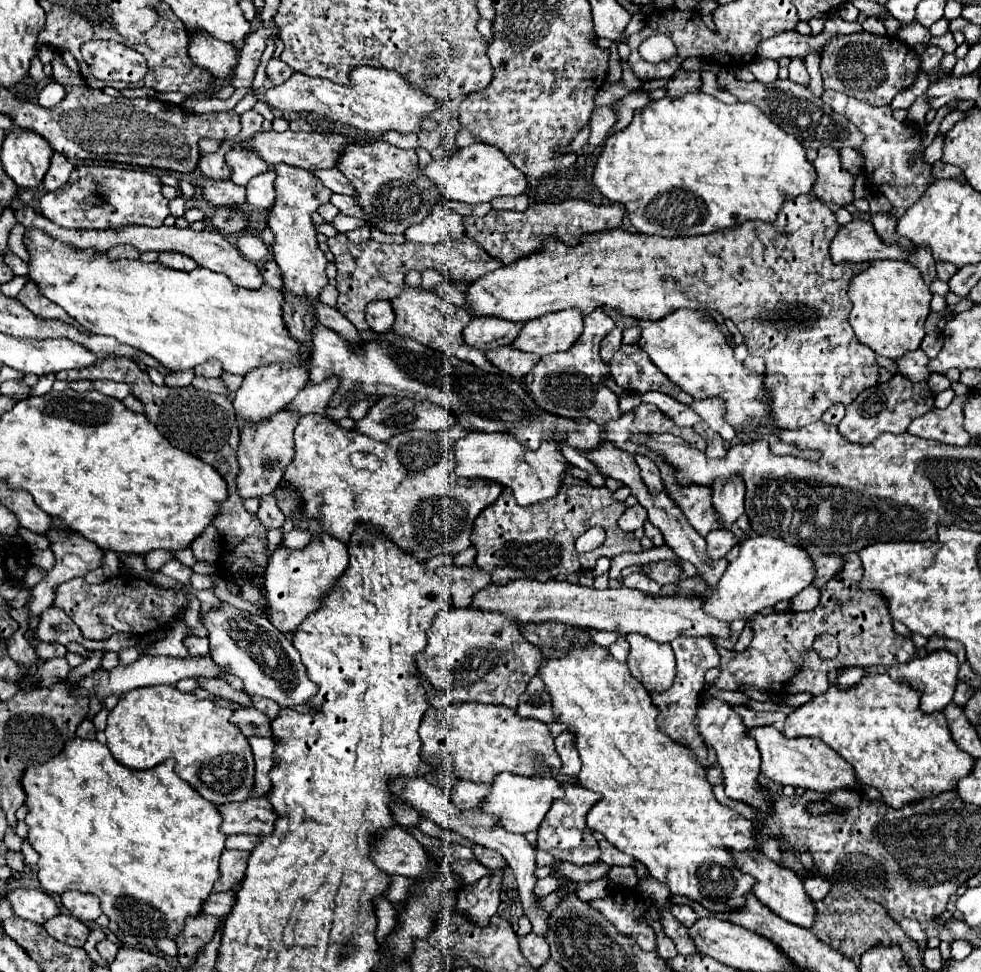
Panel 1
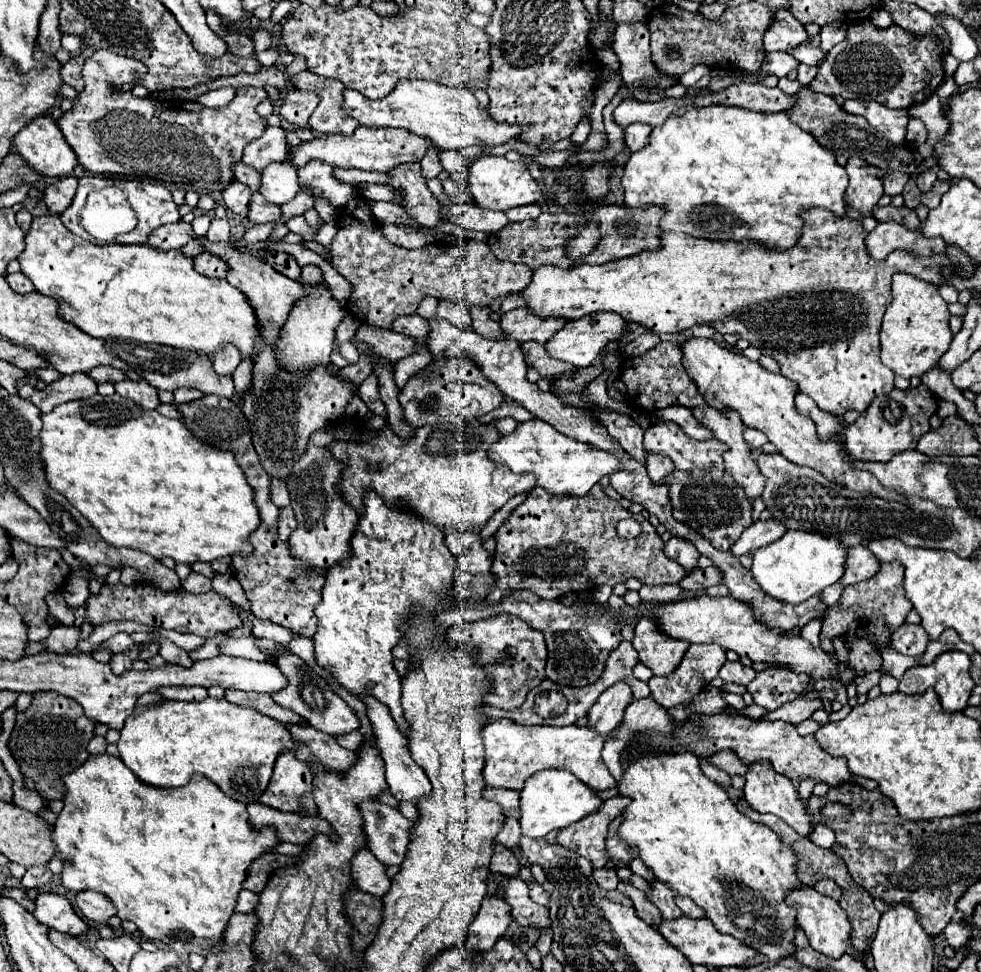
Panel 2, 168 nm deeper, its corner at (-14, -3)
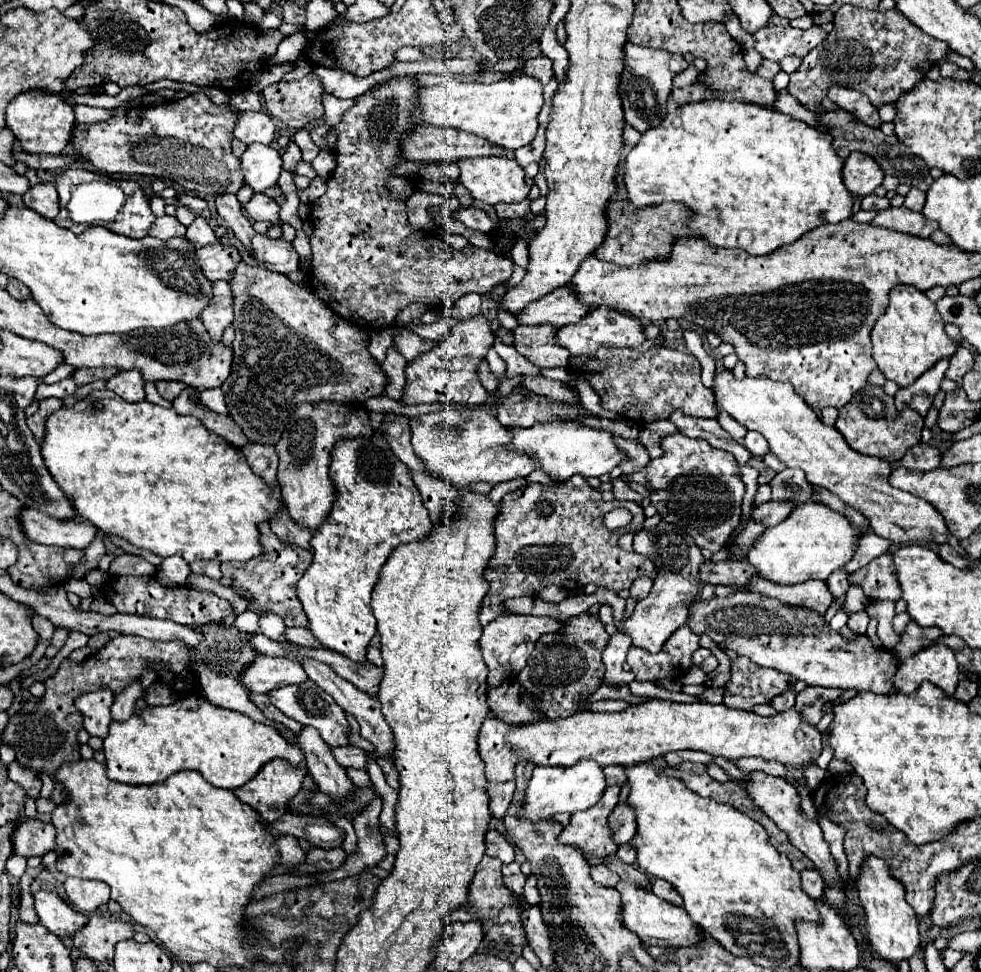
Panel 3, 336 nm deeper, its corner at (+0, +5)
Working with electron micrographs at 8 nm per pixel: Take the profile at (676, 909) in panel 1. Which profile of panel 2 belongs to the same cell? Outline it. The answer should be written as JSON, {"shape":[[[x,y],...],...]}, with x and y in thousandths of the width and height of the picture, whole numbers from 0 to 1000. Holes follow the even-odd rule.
{"shape":[[[687,923],[687,927],[689,927],[689,931],[693,933],[693,937],[695,937],[697,941],[701,941],[701,943],[705,943],[705,945],[718,943],[718,935],[712,935],[712,931],[709,931],[705,925],[701,925],[701,923]]]}

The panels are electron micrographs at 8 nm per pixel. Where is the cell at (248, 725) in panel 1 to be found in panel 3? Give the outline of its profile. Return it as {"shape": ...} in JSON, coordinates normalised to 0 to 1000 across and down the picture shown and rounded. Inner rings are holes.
{"shape":[[[349,769],[349,771],[338,771],[343,783],[349,787],[349,789],[363,789],[363,791],[373,791],[373,785],[375,785],[375,775],[369,773],[367,769]]]}

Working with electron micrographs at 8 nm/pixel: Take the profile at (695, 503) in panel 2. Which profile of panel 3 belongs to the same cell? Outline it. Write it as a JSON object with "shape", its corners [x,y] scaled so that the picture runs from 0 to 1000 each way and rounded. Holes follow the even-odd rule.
{"shape":[[[695,445],[677,450],[675,460],[677,468],[673,472],[665,472],[661,485],[646,487],[640,493],[659,501],[665,520],[677,536],[699,544],[714,565],[722,565],[724,569],[734,567],[756,530],[754,520],[758,511],[758,497],[748,468]]]}

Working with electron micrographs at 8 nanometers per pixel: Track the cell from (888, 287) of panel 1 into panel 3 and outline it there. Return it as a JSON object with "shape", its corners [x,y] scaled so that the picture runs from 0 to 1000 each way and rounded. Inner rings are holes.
{"shape":[[[913,293],[909,297],[907,314],[889,338],[889,367],[903,390],[911,392],[915,398],[926,398],[958,369],[972,367],[977,357],[979,353],[964,345],[954,314],[940,299],[928,297],[926,293]]]}

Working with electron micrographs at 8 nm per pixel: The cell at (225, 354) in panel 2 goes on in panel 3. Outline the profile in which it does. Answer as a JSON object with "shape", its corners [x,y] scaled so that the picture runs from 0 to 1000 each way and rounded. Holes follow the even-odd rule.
{"shape":[[[218,289],[216,297],[218,297],[218,306],[214,308],[212,316],[204,324],[206,324],[206,330],[208,330],[210,338],[212,338],[212,343],[218,349],[224,349],[226,341],[239,328],[239,322],[236,322],[239,303],[236,303],[236,297],[234,297],[232,289]]]}

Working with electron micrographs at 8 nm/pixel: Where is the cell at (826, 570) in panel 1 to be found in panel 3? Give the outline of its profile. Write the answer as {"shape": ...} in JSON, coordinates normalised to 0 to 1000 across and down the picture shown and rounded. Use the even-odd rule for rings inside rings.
{"shape":[[[885,546],[881,548],[881,552],[877,555],[877,563],[873,565],[873,571],[869,573],[869,577],[864,577],[860,581],[860,585],[864,590],[871,590],[875,585],[879,585],[881,581],[885,581],[889,575],[897,573],[899,569],[905,569],[905,563],[907,563],[907,557],[905,555],[899,555],[895,552],[893,548]]]}

